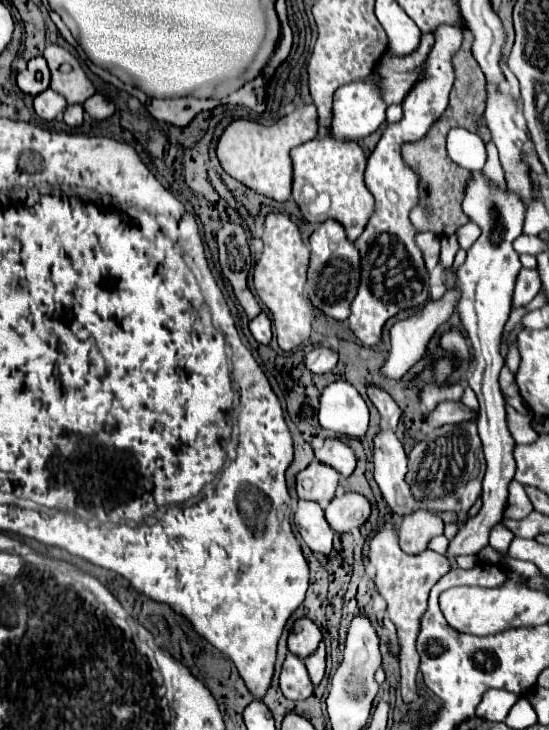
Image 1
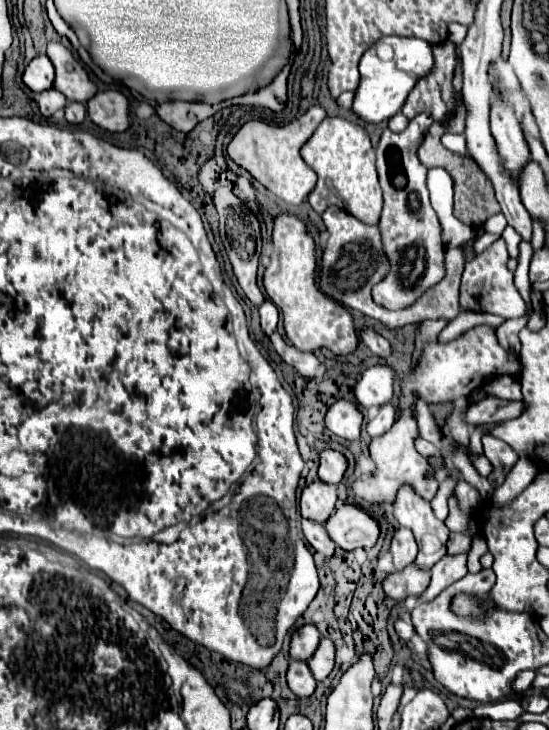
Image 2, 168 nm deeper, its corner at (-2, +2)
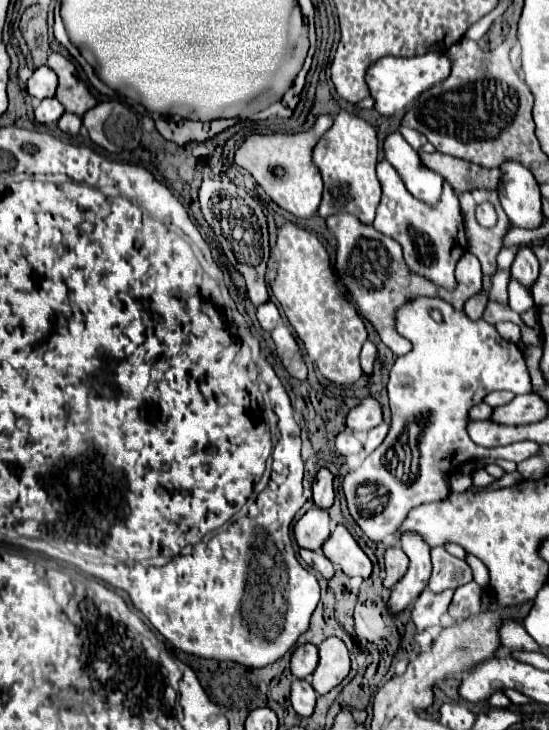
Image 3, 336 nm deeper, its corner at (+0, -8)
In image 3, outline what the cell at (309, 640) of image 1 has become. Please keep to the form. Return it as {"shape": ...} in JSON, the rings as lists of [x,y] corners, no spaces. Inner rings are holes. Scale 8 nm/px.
{"shape":[[[302,644],[292,654],[292,674],[296,678],[308,678],[318,664],[318,648],[314,644]]]}

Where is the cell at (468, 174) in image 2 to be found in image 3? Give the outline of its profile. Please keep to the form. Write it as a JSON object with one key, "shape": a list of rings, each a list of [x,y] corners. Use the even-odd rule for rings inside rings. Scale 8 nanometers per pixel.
{"shape":[[[442,152],[420,154],[420,158],[428,168],[432,168],[446,182],[450,182],[456,194],[464,192],[464,188],[496,188],[502,178],[500,168],[482,168]]]}

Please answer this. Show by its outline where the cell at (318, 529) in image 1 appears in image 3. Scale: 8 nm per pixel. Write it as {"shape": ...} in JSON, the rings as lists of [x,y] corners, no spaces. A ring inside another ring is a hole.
{"shape":[[[300,550],[300,556],[302,556],[302,560],[310,566],[310,568],[314,568],[314,570],[318,570],[326,580],[330,580],[332,576],[334,576],[334,566],[332,566],[332,562],[322,554],[322,552],[312,552],[312,550]]]}

